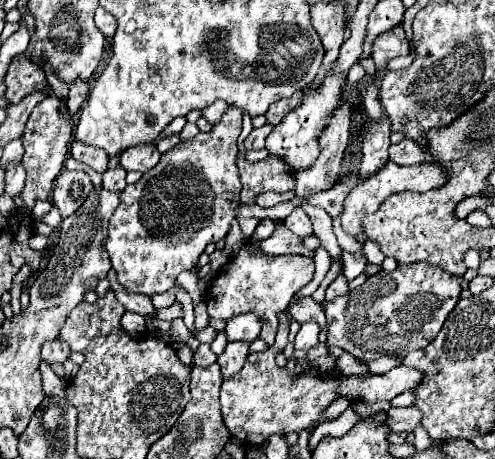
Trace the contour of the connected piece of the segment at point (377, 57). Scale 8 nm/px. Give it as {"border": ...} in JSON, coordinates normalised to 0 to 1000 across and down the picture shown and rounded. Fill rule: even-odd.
{"border":[[[812,57],[764,78],[756,87],[756,113],[752,113],[752,131],[760,135],[760,153],[776,153],[780,135],[796,122],[820,122],[824,118],[824,96],[820,96],[820,78]]]}

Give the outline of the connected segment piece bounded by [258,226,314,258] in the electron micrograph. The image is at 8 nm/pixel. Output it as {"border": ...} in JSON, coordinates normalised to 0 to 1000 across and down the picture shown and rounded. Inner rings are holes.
{"border":[[[558,492],[554,510],[541,519],[541,523],[529,523],[525,532],[525,545],[541,558],[570,558],[570,553],[606,553],[614,562],[634,562],[634,549],[618,545],[610,536],[610,523],[590,510],[582,497],[574,492]]]}

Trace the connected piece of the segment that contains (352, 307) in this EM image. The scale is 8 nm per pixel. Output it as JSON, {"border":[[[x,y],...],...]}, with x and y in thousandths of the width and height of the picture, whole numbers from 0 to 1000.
{"border":[[[857,571],[808,580],[796,593],[764,593],[707,641],[667,658],[651,658],[651,671],[663,693],[663,754],[683,754],[695,767],[707,767],[711,776],[731,784],[760,784],[772,776],[816,780],[832,763],[861,758],[889,723],[901,688],[925,662],[933,632],[929,614],[929,601],[917,601],[893,584],[881,584],[877,575]]]}

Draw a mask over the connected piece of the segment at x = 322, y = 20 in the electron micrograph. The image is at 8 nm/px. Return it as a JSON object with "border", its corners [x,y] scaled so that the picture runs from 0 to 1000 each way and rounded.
{"border":[[[642,4],[626,17],[630,31],[630,57],[642,70],[651,100],[655,100],[655,131],[646,144],[646,157],[630,174],[630,183],[618,187],[618,196],[638,196],[651,187],[651,174],[667,161],[671,144],[683,131],[687,100],[695,92],[695,13],[687,4]]]}

